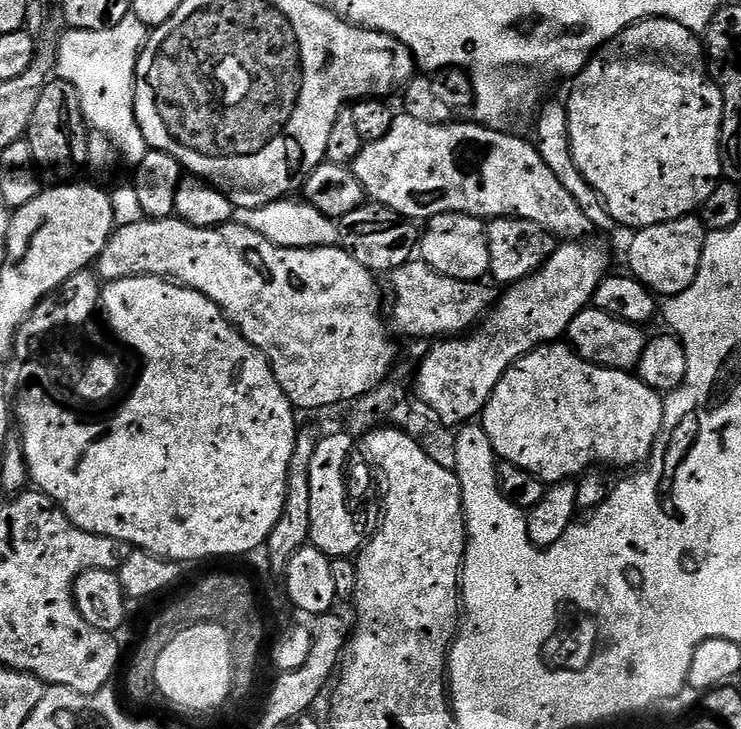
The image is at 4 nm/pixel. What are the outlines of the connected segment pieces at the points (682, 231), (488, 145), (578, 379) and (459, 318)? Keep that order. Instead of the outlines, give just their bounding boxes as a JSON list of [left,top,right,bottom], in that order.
[[628,215,709,298],[350,114,594,242],[482,342,664,486],[390,258,498,342]]

